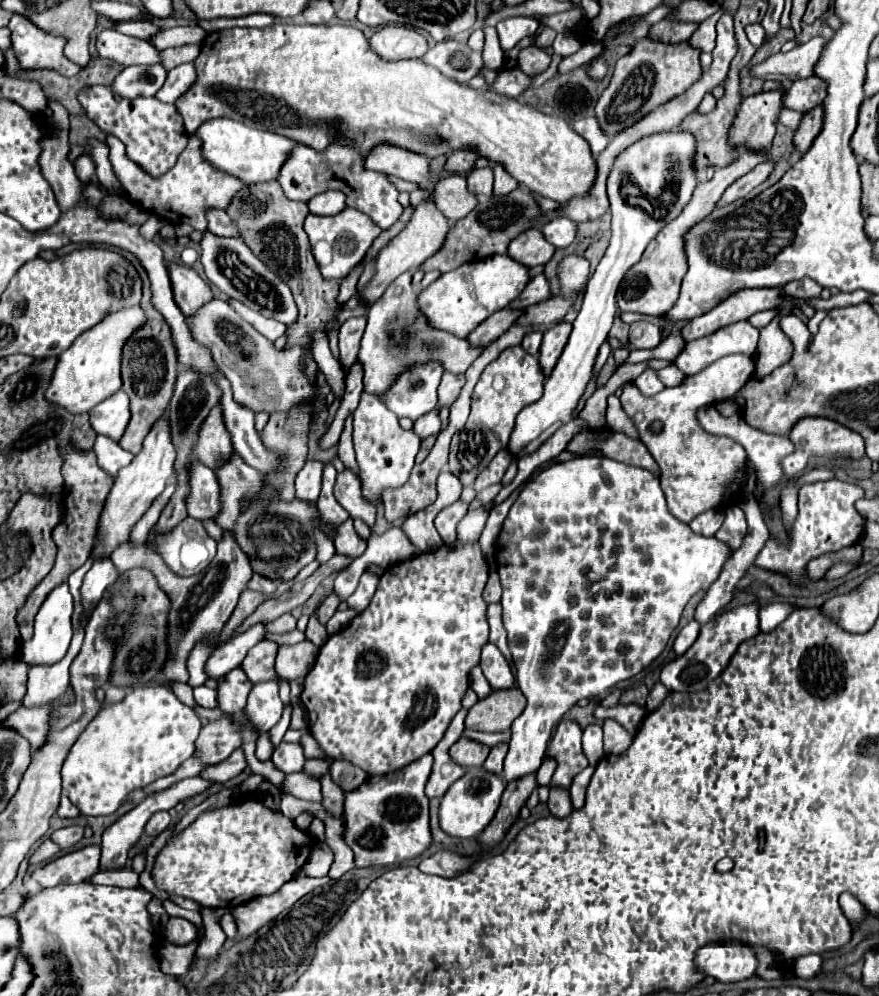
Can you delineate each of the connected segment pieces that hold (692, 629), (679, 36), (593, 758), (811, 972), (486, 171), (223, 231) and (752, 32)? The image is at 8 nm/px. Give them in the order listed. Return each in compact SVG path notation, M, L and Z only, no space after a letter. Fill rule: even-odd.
M693 620L677 634L677 638L673 642L673 648L677 648L677 654L685 654L687 648L691 648L691 644L695 642L697 634L699 634L699 624L695 624L695 620Z
M663 20L655 26L651 26L649 38L655 42L663 42L663 44L679 44L679 42L687 42L697 28L699 28L699 24L693 24L693 22Z
M591 724L583 730L583 752L591 766L597 766L597 762L603 758L603 730L599 724Z
M809 954L797 960L797 964L793 964L793 972L795 976L809 980L821 974L821 956L819 954Z
M487 166L487 168L479 168L479 170L471 170L467 174L467 184L469 184L469 190L475 192L477 196L491 196L493 192L493 168Z
M209 210L207 212L207 220L209 220L209 232L215 232L215 236L235 236L241 238L239 226L229 220L229 216L221 210Z
M749 24L745 28L745 34L747 34L747 38L756 48L765 44L765 30L763 30L761 24Z

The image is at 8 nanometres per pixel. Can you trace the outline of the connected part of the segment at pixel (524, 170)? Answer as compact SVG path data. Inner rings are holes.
M273 24L267 28L211 32L203 42L195 68L197 82L175 102L189 134L195 134L205 120L231 118L257 130L277 132L319 152L331 142L353 144L353 148L357 146L363 152L363 158L367 158L367 152L375 144L395 144L411 152L427 154L429 158L447 156L455 150L473 150L493 164L503 164L533 194L557 202L583 196L595 182L597 166L589 144L567 122L557 116L547 116L515 98L489 90L473 90L443 76L437 68L421 60L387 62L371 50L365 34L353 26Z

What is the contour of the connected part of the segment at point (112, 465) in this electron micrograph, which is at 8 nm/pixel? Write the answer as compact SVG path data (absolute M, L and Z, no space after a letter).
M97 436L93 450L95 450L95 454L97 454L99 466L101 466L107 474L111 474L111 476L117 476L117 472L119 472L123 466L131 464L131 460L135 458L131 452L123 450L117 442L113 442L113 440L107 438L107 436Z

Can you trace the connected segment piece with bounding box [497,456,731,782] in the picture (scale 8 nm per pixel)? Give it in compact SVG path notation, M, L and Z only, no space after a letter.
M581 456L581 458L571 458L563 464L553 464L521 490L519 498L509 510L509 516L503 522L503 530L497 540L497 572L503 584L503 598L501 598L503 624L509 634L509 650L517 668L517 684L527 698L527 706L523 714L511 726L513 736L511 736L509 752L505 756L505 766L503 766L505 782L515 782L539 770L547 750L547 742L551 738L551 730L559 724L559 720L571 706L575 706L581 698L599 696L609 688L613 688L617 682L637 676L665 650L671 632L679 624L685 604L691 600L693 594L697 594L699 590L707 590L715 582L715 578L721 574L721 568L729 560L729 556L731 556L731 550L727 544L719 542L717 538L699 536L687 524L671 516L663 490L659 486L659 476L655 476L645 468L629 466L603 456Z

